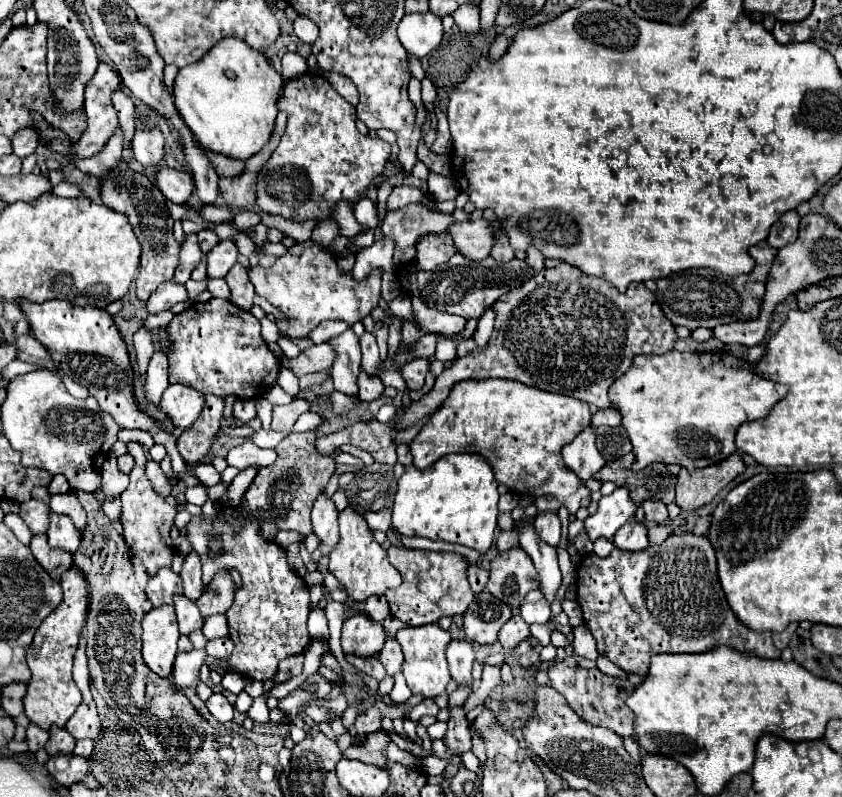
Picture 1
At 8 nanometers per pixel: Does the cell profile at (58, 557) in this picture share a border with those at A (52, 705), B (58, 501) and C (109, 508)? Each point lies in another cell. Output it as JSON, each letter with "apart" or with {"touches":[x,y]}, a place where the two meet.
{"A":{"touches":[65,571]},"B":"apart","C":"apart"}

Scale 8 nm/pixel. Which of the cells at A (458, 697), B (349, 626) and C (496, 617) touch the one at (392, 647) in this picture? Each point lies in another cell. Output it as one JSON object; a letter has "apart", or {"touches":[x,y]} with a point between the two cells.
{"A":"apart","B":{"touches":[382,647]},"C":"apart"}

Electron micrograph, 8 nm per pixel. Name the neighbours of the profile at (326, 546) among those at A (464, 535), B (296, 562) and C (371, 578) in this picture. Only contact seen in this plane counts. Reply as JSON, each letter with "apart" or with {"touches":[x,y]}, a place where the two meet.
{"A":"apart","B":"apart","C":{"touches":[339,534]}}

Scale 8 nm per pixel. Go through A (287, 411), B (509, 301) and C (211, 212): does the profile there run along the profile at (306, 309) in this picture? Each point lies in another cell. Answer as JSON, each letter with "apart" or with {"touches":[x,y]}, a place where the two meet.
{"A":"apart","B":"apart","C":"apart"}

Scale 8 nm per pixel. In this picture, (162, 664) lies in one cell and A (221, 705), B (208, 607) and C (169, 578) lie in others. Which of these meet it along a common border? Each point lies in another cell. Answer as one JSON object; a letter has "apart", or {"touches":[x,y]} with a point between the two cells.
{"A":"apart","B":"apart","C":{"touches":[163,605]}}

